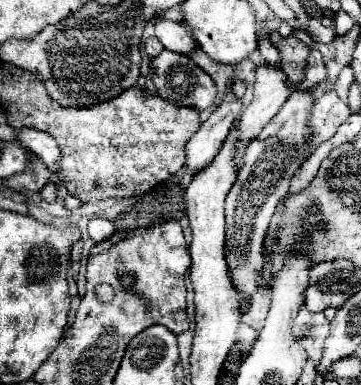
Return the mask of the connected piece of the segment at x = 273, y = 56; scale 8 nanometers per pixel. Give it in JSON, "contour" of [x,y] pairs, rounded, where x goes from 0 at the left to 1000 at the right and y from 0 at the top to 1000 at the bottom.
{"contour":[[[729,96],[729,101],[723,101],[717,132],[723,132],[723,143],[729,143],[729,153],[734,153],[740,164],[773,169],[773,132],[762,132],[762,122],[756,122],[751,106],[745,106],[745,96]]]}

